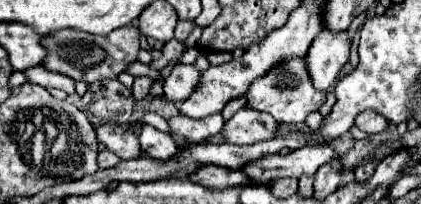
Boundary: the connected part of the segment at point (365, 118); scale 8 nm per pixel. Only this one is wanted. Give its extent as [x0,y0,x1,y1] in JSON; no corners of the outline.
[354,110,390,134]

